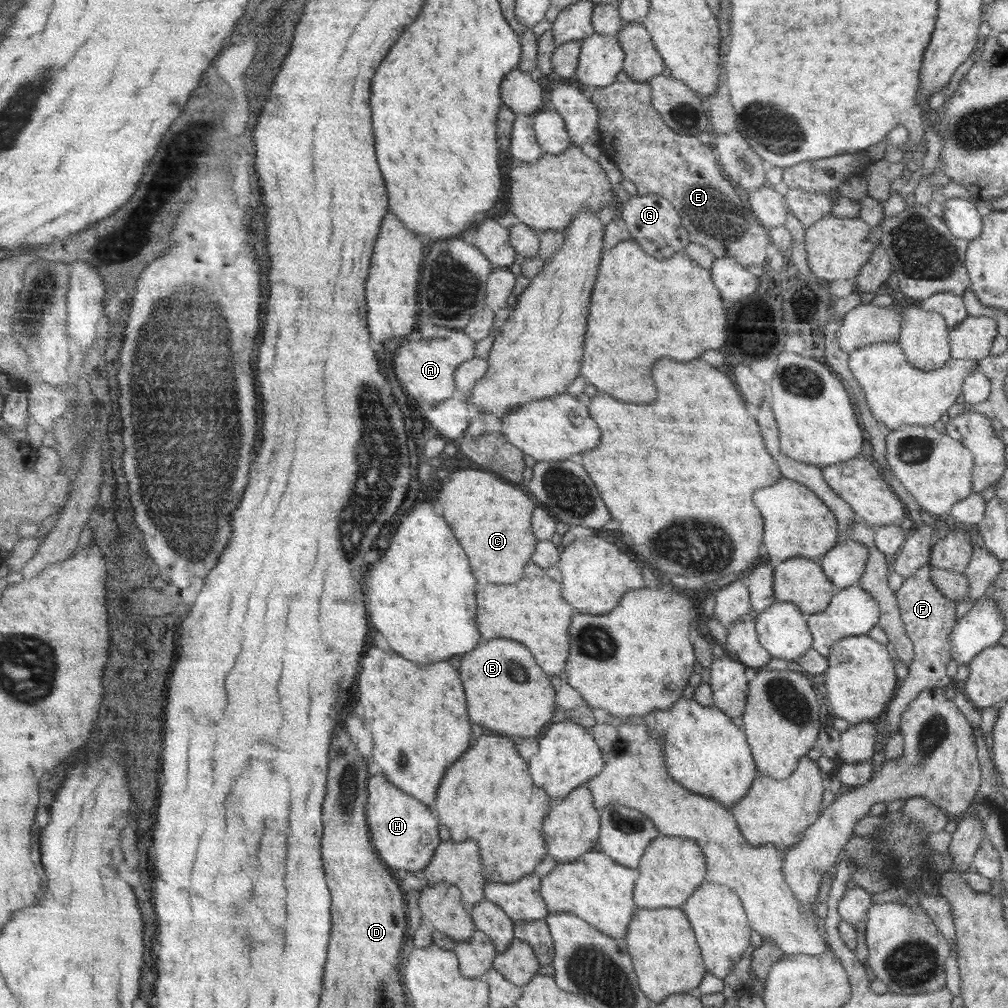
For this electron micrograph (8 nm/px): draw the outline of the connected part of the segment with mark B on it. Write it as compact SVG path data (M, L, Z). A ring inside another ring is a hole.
M503 638L481 640L480 646L474 652L464 655L462 664L464 666L460 669L470 702L470 714L476 724L488 726L506 736L514 736L515 739L516 736L536 738L544 732L546 726L553 724L556 710L560 707L557 703L558 692L547 672L542 670L530 648L526 648L524 644ZM514 676L530 676L530 680L518 682Z

